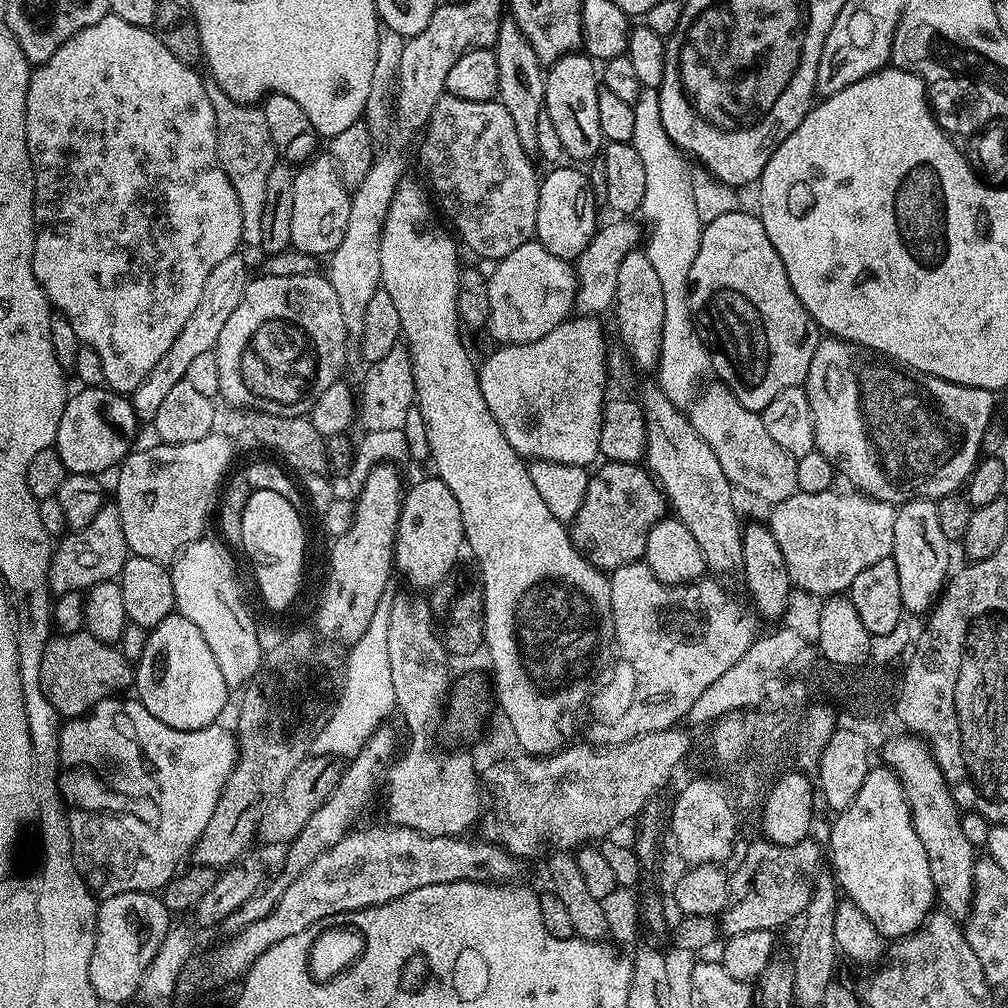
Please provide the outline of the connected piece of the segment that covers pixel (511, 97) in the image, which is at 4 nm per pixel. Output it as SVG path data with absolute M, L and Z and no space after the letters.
M511 18L500 22L498 38L494 45L498 58L498 90L496 91L498 103L510 114L514 121L514 130L518 130L518 142L530 153L535 153L538 146L538 114L544 111L544 78L545 65L534 54L534 46L522 34L522 30Z

